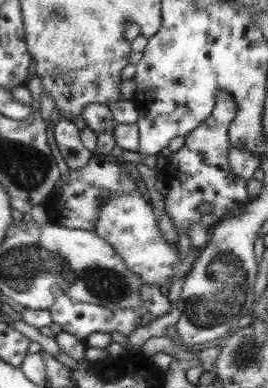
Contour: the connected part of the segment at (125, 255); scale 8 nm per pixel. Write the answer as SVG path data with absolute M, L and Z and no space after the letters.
M133 191L111 196L98 209L98 219L92 231L110 244L126 263L128 270L137 274L146 284L160 288L172 280L182 278L191 269L191 262L186 257L178 259L176 244L164 240L156 224L156 214L150 202L144 200L143 192Z

